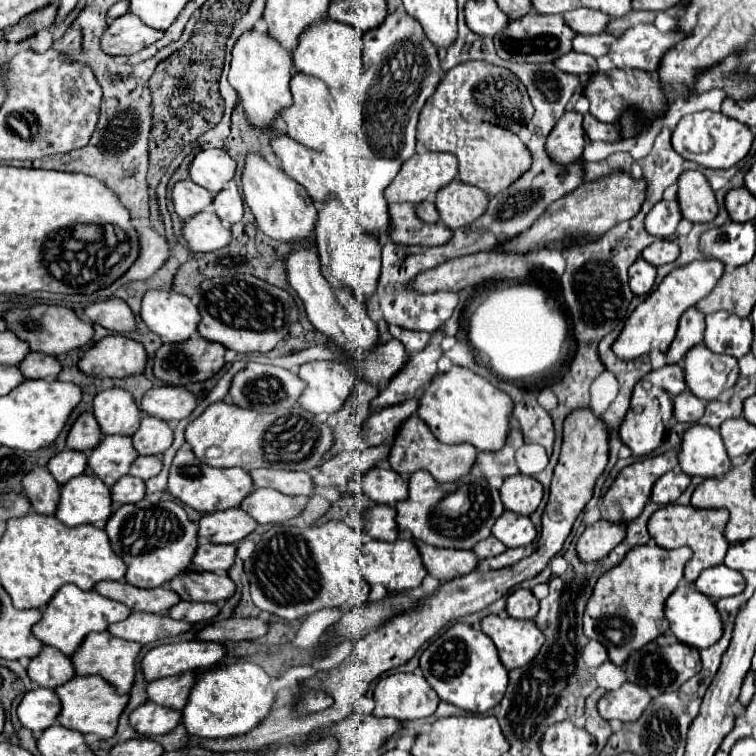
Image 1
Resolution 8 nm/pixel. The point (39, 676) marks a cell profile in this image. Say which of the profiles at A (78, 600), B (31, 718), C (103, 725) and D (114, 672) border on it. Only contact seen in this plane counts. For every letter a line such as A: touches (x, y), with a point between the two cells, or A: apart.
A: touches (58, 649)
B: touches (45, 687)
C: touches (65, 682)
D: touches (72, 664)

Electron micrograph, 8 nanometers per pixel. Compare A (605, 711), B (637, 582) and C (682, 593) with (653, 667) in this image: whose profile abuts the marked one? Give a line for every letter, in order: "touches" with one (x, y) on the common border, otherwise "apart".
A: touches (636, 684)
B: touches (643, 646)
C: touches (682, 641)

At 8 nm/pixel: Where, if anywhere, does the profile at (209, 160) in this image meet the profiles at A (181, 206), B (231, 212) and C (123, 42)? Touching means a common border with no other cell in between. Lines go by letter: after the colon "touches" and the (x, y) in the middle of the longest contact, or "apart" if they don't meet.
A: touches (201, 186)
B: touches (223, 188)
C: apart

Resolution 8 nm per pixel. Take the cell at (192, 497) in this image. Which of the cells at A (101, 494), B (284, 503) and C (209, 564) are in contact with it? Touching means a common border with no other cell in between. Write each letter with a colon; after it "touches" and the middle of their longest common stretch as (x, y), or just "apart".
A: apart
B: touches (245, 496)
C: apart

